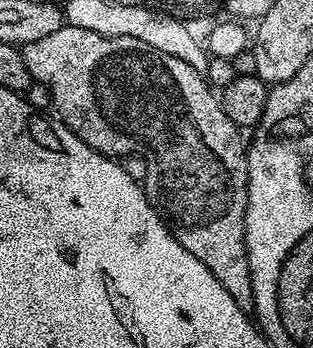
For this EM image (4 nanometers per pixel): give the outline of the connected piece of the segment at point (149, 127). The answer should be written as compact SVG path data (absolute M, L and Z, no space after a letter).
M65 24L59 30L55 30L55 34L47 34L47 38L39 38L39 42L24 45L21 48L21 54L23 62L27 62L27 70L33 75L34 81L38 85L41 83L53 95L53 108L61 115L58 116L60 123L70 128L88 148L110 158L128 158L136 155L144 159L148 166L143 181L145 194L157 209L161 221L169 227L169 233L177 239L179 246L183 246L183 250L191 250L191 254L195 254L195 258L199 258L199 262L203 262L203 266L207 266L211 270L211 274L215 274L215 278L219 278L219 282L223 282L227 294L231 294L231 298L235 298L238 306L246 310L252 309L251 270L245 249L245 211L249 197L249 175L245 161L247 144L244 139L241 141L242 129L237 128L235 122L231 122L231 118L227 118L218 93L214 91L206 77L202 73L196 72L191 66L187 66L187 62L183 62L183 58L163 54L163 50L155 50L139 38L104 36L103 34L95 34L95 30L83 30L79 26L71 26L70 24Z

